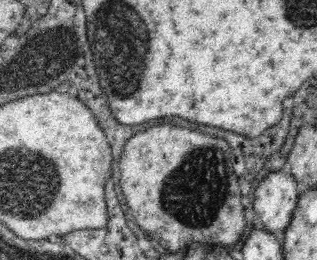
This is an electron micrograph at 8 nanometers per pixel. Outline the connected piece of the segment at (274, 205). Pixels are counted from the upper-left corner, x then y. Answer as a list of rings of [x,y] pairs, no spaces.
[[[273,172],[265,176],[255,190],[252,206],[260,227],[281,239],[297,206],[299,193],[296,186],[291,174]]]

